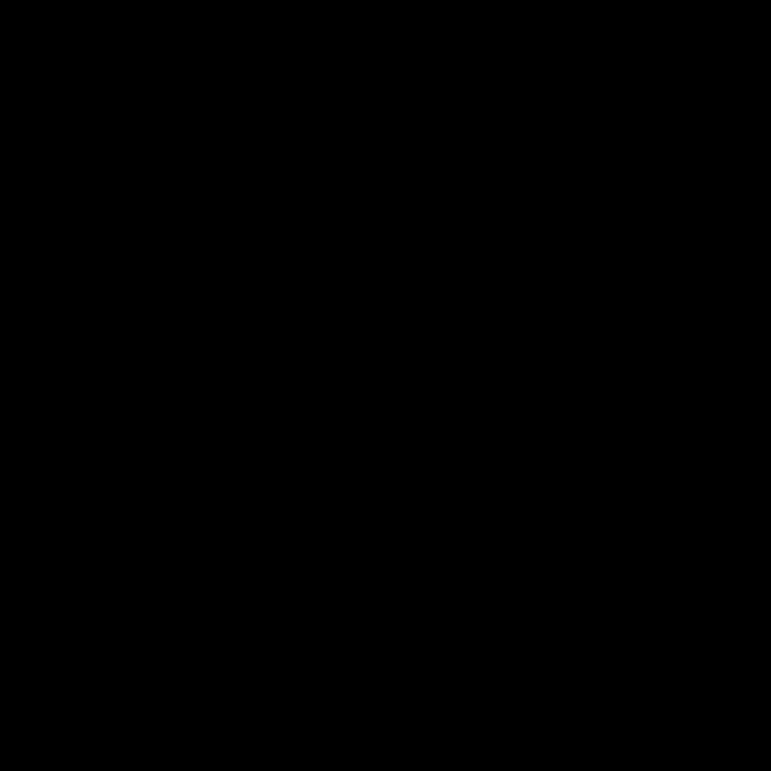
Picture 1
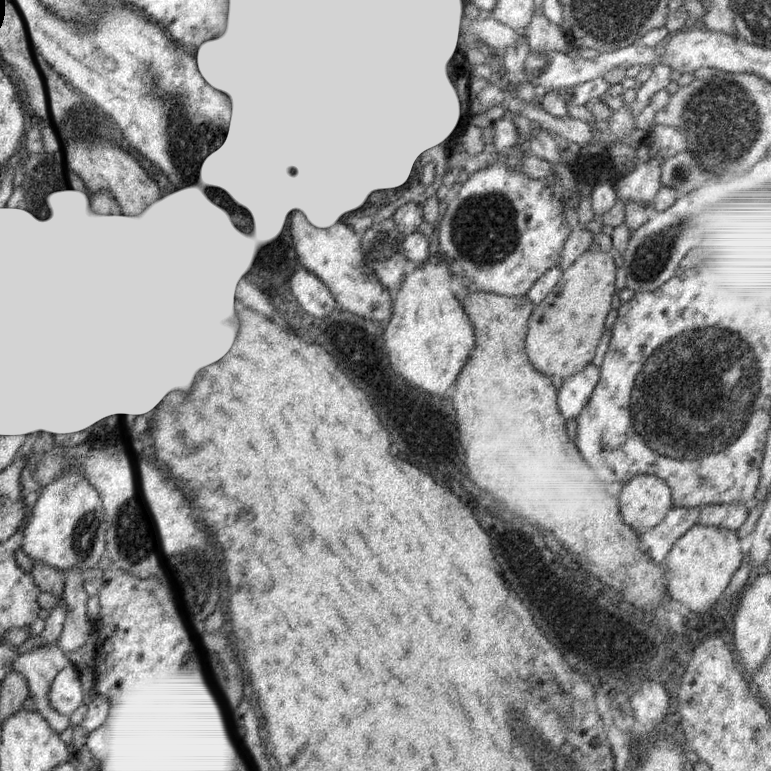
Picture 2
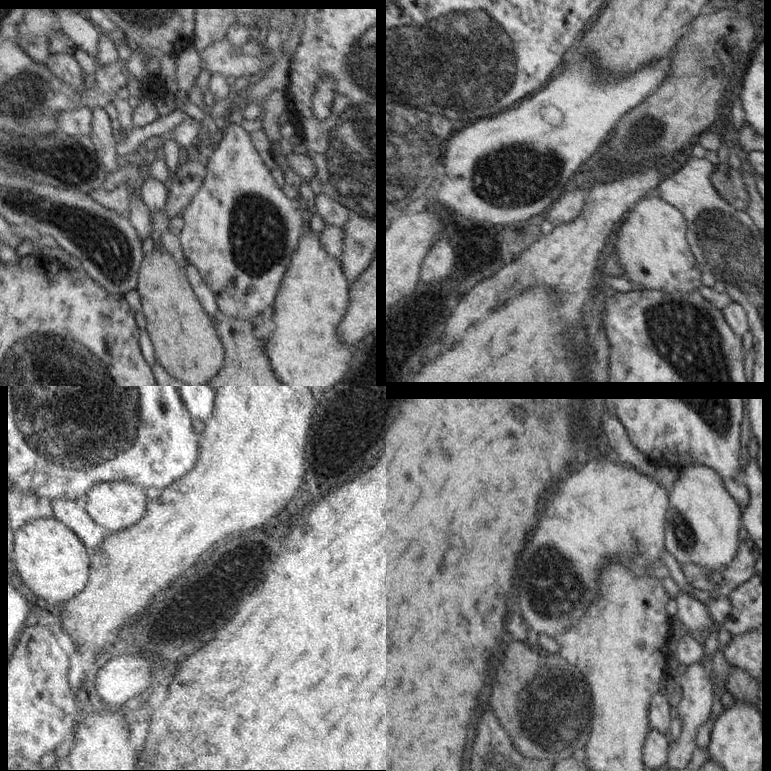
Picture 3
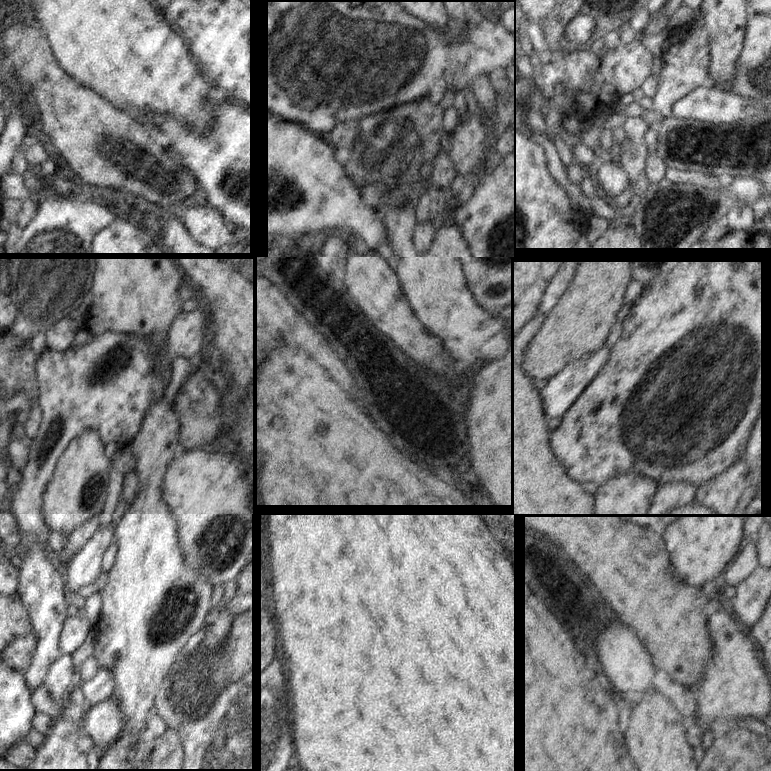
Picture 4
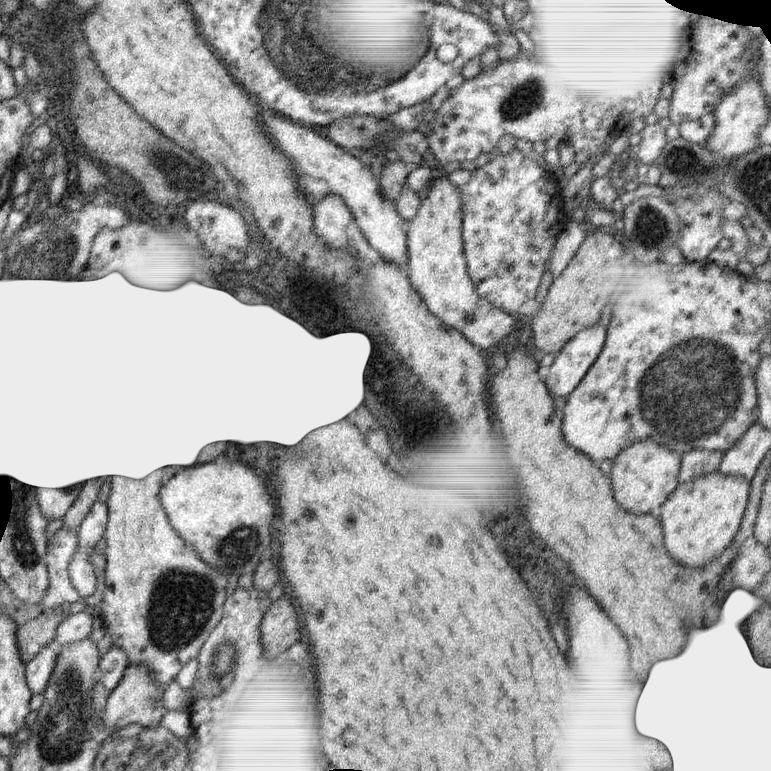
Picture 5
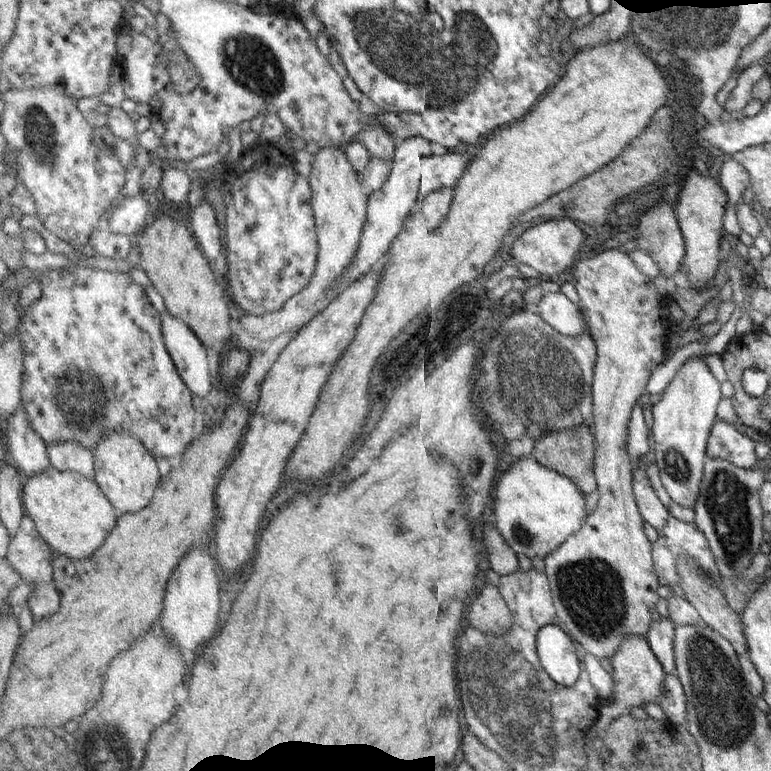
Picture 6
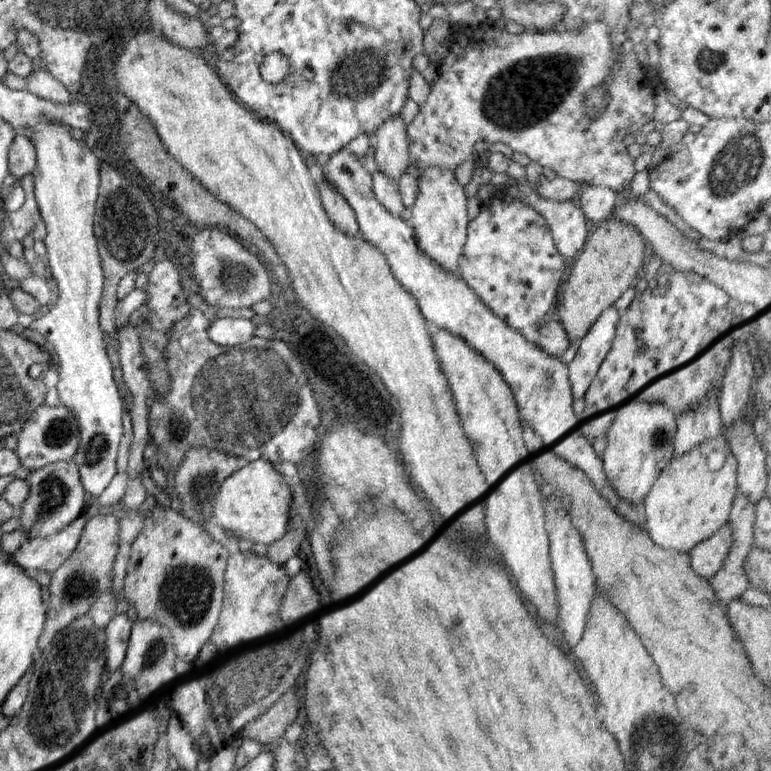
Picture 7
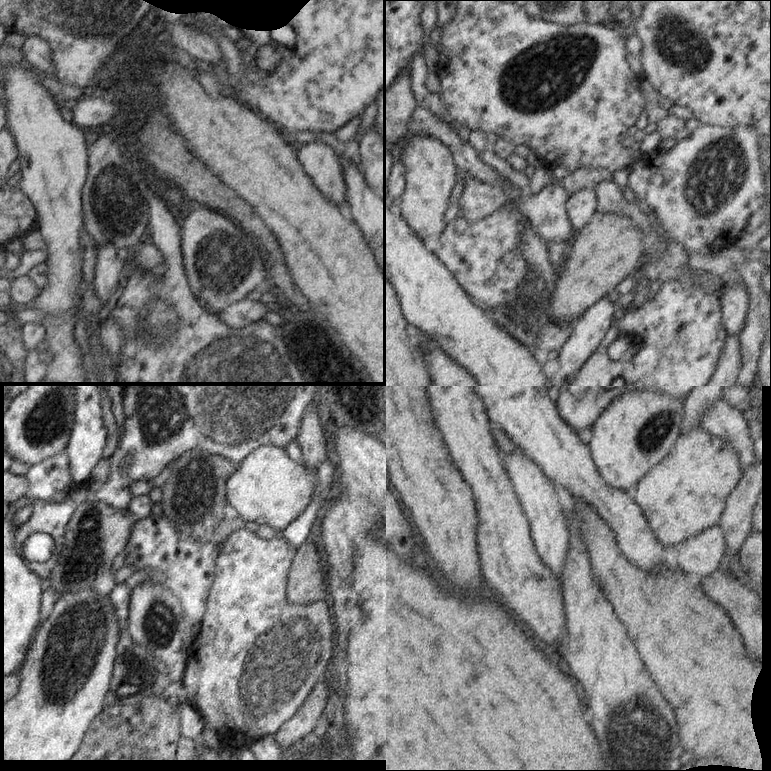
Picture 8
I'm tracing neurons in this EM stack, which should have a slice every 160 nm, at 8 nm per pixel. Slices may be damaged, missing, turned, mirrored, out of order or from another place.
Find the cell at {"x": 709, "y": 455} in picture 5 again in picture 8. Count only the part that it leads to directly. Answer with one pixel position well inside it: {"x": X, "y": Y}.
{"x": 725, "y": 377}

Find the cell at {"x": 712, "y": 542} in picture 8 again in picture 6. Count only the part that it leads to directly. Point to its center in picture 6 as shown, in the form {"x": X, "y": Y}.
{"x": 32, "y": 557}

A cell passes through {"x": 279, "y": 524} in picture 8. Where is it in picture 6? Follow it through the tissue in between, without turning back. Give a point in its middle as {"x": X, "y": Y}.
{"x": 534, "y": 510}

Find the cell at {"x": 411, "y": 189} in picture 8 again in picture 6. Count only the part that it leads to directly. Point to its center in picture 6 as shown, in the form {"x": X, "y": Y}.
{"x": 339, "y": 203}

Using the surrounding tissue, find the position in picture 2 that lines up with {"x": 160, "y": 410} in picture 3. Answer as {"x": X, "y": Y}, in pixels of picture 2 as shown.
{"x": 608, "y": 402}

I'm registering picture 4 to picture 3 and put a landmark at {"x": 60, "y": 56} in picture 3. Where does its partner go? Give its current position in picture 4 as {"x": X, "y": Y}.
{"x": 696, "y": 51}

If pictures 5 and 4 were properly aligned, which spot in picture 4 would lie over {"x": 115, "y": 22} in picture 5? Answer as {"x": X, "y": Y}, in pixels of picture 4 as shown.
{"x": 98, "y": 41}

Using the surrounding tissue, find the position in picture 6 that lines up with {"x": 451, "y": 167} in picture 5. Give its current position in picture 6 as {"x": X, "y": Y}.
{"x": 326, "y": 152}

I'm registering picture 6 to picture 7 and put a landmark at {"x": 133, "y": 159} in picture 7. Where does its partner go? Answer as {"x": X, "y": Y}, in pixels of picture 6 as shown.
{"x": 635, "y": 172}

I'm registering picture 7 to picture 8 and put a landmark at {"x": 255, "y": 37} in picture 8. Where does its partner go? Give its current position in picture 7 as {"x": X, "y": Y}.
{"x": 262, "y": 45}

